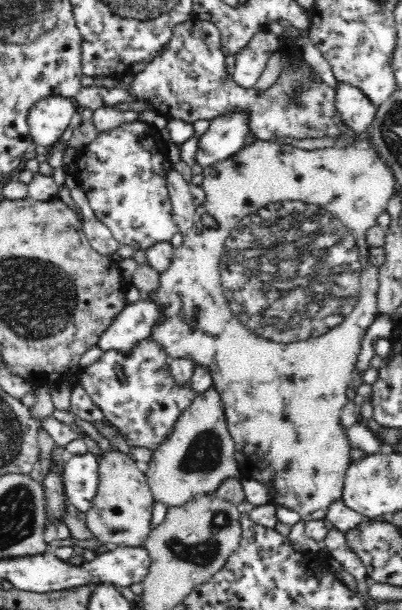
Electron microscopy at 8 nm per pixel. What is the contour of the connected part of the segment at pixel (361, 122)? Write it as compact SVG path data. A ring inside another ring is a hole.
M347 85L336 89L335 108L341 116L343 126L356 135L364 135L373 124L376 108L361 91Z

